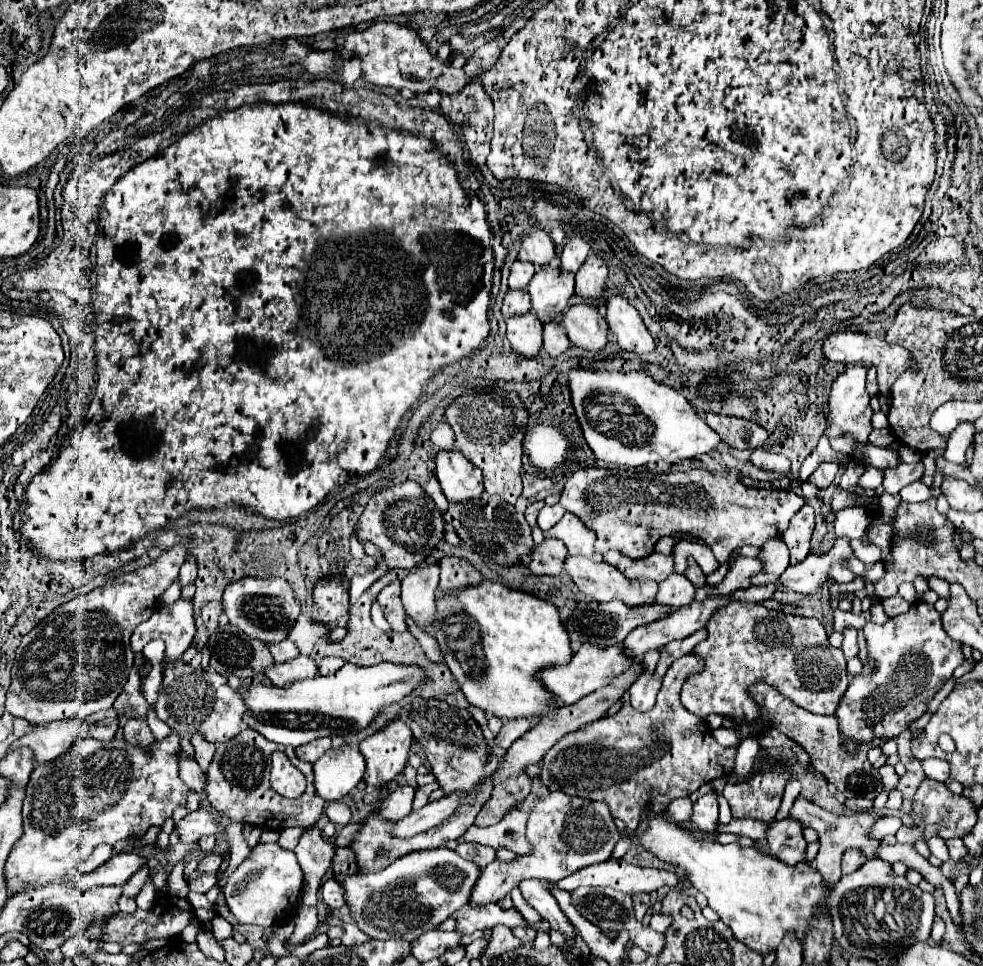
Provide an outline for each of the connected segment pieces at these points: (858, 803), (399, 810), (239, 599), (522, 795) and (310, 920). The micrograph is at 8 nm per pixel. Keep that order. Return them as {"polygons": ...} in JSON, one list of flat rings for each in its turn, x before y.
{"polygons":[[[855,798,855,800,847,800,845,806,855,810,855,812,869,812,873,808,873,802,867,798]],[[401,784,389,796,389,800,383,802,383,808,381,808,383,816,389,816,389,820,401,820,401,818,405,818,411,812,413,796,415,796,415,788,407,786,407,784]],[[241,578,231,582,223,592,223,610,233,626,243,630,253,640,261,640,263,644,279,644,283,642,297,616,301,614,301,602,297,600,291,584,283,578]],[[521,774,517,780,505,780,497,784,491,792,491,798,483,804,481,812,475,818,477,826,497,824,517,802,523,802,531,790,531,780]],[[299,908,299,914,295,918,295,932,291,934,287,946,293,948,297,944,303,944,305,940,309,940,315,934,317,926,319,926,317,910,315,908]]]}

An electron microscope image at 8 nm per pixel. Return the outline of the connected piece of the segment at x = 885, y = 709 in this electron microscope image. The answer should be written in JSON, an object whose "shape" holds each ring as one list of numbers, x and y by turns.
{"shape":[[915,602,911,608,909,608,909,612,905,612,905,614,899,614,899,616,895,616,895,618,891,618,887,624,883,624,883,626,879,626,879,624,873,624,873,622,867,622,865,624,865,628,863,628,863,632,865,632,865,638,867,638,867,646,869,646,869,658,871,658,871,670,863,670,859,676,855,676,855,678,851,678,851,682,849,682,849,688,847,688,847,692,845,692,845,696,841,698,841,704,839,704,839,708,837,708,837,718,839,718,839,724,841,724,841,732,845,734,845,736,851,736,853,740,857,740,857,736,869,736,867,740,871,740,873,736,879,736,881,740,887,740,887,738,891,738,891,736,897,736,897,734,901,734,913,720,917,720,919,716,923,716,925,714,925,710,927,710,927,704,929,704,929,700,939,692,939,688,951,678,951,674,953,674,953,670,957,668,957,666,961,666,963,662,965,662,965,656,963,656,963,652,961,652,961,644,957,642,957,640,953,640,953,638,949,638,949,634,943,630,943,622,941,622,941,614,933,608,933,606,929,606,929,604,925,604,925,602]]}

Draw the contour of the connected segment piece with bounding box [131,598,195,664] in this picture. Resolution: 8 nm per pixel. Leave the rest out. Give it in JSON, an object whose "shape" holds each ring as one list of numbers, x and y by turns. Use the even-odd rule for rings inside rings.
{"shape":[[179,598,173,606,163,606,153,612,153,616,139,624,131,636,131,648,139,654,151,640,161,638,165,642,163,662,175,664,181,660,183,652,191,646,195,636,193,604,191,600]]}

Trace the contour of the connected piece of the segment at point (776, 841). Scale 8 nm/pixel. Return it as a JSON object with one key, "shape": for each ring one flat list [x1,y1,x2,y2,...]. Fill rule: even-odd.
{"shape":[[795,820,773,822,767,828,765,842,755,840,753,846,763,854,769,854,769,856,793,866,797,862,805,862,807,842,803,840,801,830,803,830,801,824,797,824]]}

